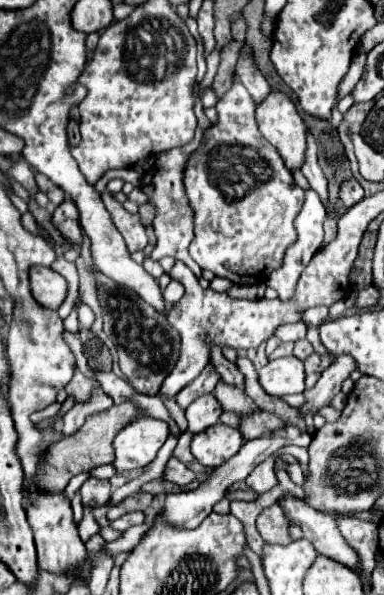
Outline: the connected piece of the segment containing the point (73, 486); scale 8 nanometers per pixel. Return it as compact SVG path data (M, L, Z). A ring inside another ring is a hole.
M82 472L75 477L73 477L65 488L65 495L71 500L75 493L80 489L83 483L90 477L89 472Z

